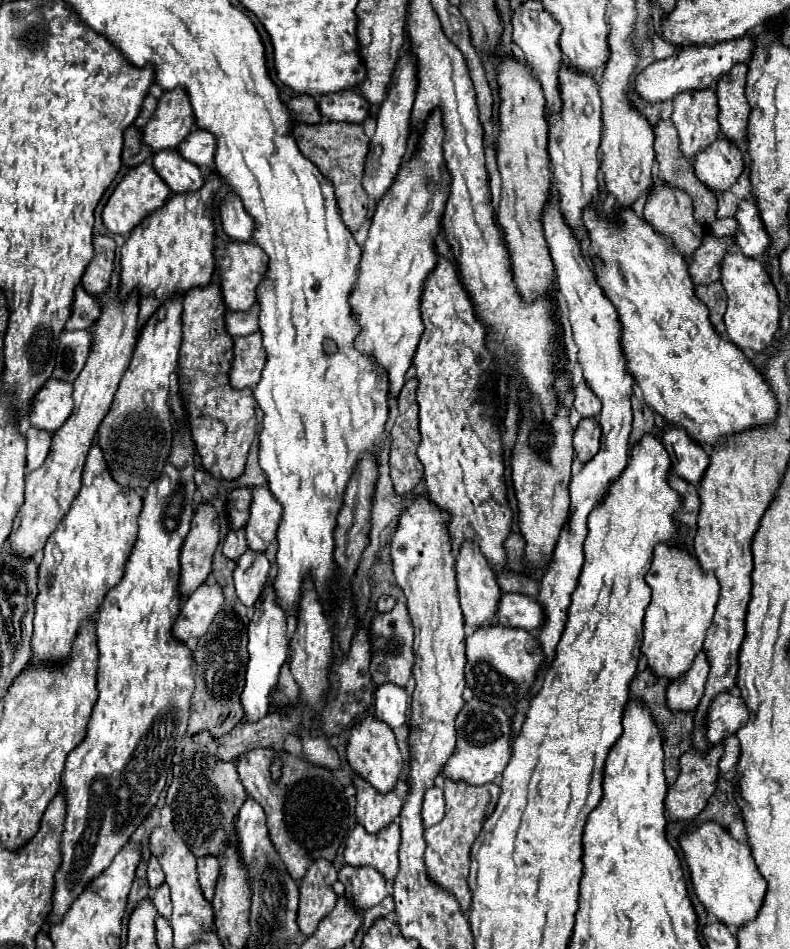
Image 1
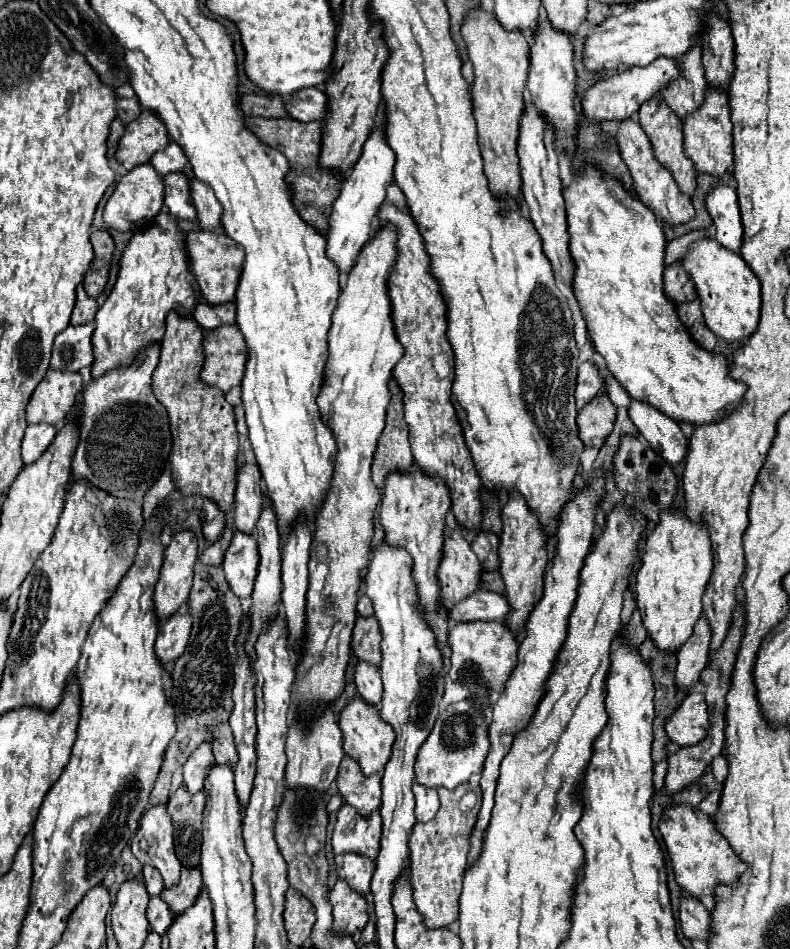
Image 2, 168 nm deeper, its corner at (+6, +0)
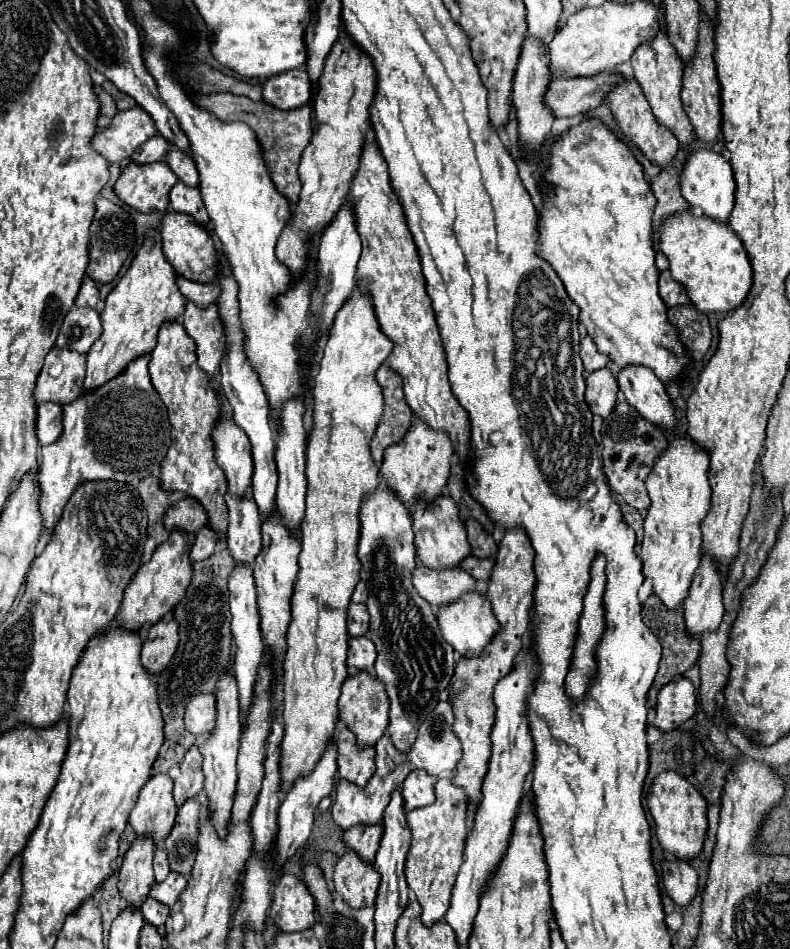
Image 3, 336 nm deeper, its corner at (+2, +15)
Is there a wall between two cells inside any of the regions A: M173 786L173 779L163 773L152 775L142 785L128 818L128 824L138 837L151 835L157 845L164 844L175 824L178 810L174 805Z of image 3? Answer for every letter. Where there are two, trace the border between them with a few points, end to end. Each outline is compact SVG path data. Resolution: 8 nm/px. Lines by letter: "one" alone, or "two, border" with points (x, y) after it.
A: one

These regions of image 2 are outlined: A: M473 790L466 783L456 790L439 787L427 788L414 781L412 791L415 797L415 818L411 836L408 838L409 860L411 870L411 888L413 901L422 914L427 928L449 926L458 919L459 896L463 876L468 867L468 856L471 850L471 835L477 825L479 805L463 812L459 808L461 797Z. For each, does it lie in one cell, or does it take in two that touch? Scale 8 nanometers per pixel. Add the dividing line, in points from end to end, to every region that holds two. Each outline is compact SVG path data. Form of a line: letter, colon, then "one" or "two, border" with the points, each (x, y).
A: two, border (438, 789), (438, 810), (429, 821), (416, 822)

